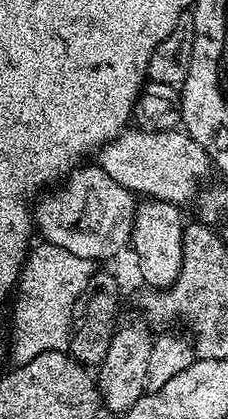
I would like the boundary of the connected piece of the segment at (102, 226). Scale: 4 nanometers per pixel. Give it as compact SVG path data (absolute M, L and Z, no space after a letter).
M82 165L49 193L35 206L35 230L46 243L59 245L72 255L87 257L96 264L115 257L124 246L126 249L130 245L138 199L133 191L111 180L101 166Z

